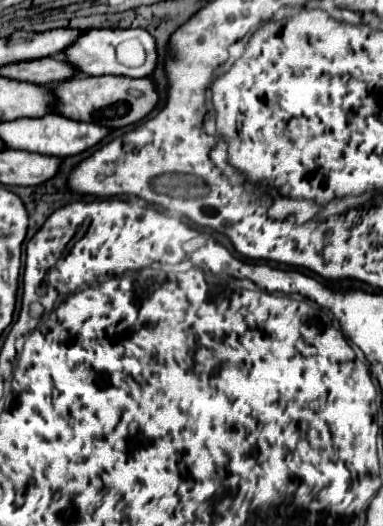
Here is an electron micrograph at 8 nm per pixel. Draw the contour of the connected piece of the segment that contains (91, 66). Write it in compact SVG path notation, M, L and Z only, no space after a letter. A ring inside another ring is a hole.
M84 30L82 36L78 36L78 40L70 46L66 46L66 50L62 50L62 54L66 56L66 62L86 74L86 76L104 76L104 74L118 74L118 76L130 76L130 78L144 78L144 76L150 76L154 66L156 66L156 44L154 44L154 38L146 32L146 30ZM128 38L136 38L142 46L144 46L144 52L146 52L146 62L142 66L136 66L136 68L130 68L130 66L122 66L118 60L116 60L116 46Z

